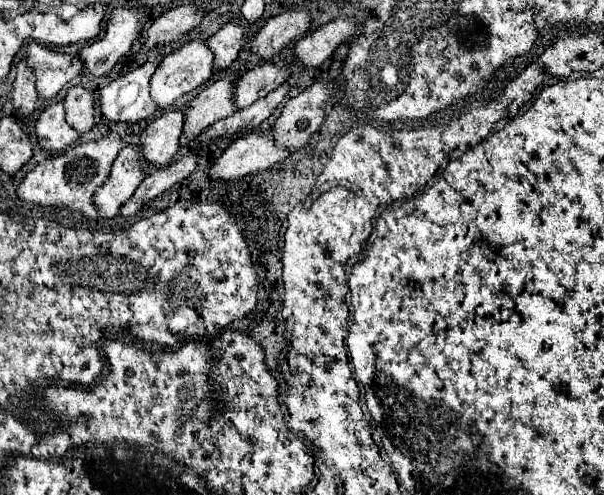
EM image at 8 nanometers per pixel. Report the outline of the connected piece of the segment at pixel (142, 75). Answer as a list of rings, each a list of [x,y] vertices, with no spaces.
[[[161,54],[155,60],[149,60],[101,90],[101,112],[107,120],[137,122],[153,116],[157,104],[151,100],[151,76],[161,62]]]

